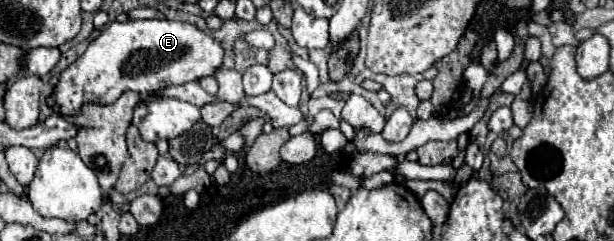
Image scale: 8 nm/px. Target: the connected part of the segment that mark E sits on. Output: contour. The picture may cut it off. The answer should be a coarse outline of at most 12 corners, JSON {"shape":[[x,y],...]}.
{"shape":[[114,21],[62,73],[60,115],[214,75],[182,21]]}

